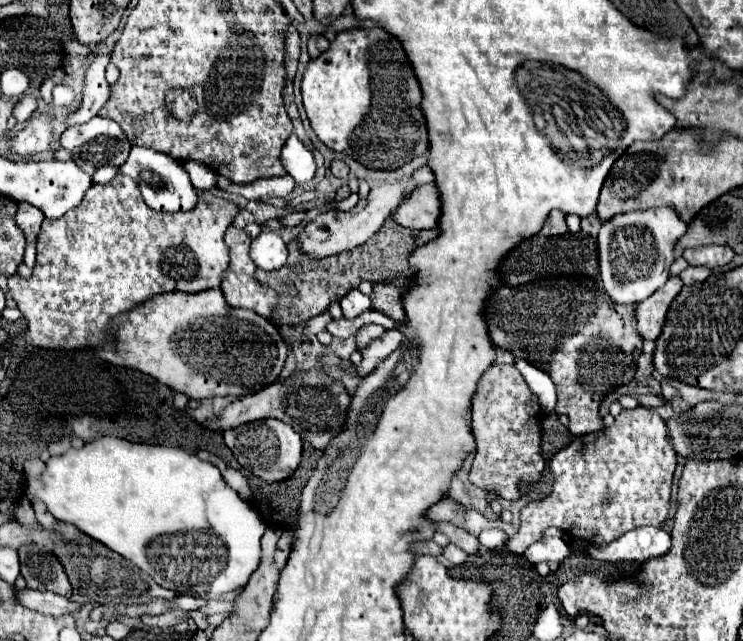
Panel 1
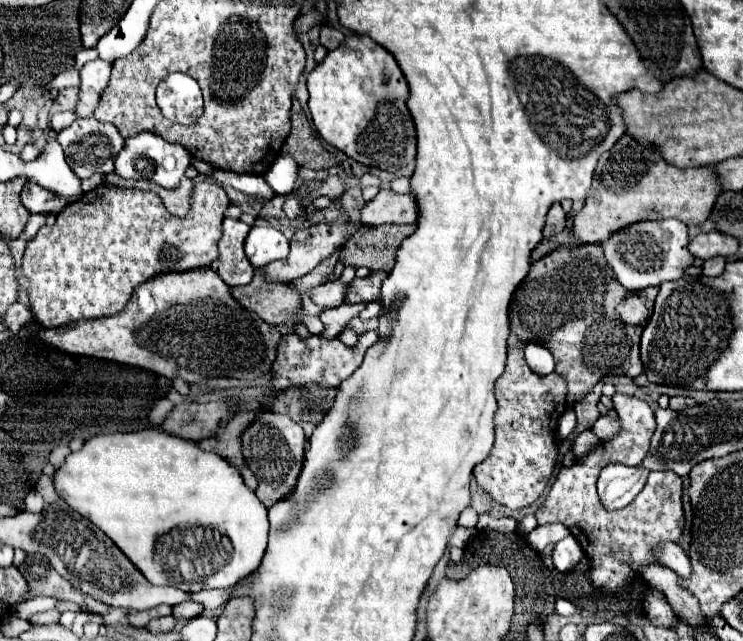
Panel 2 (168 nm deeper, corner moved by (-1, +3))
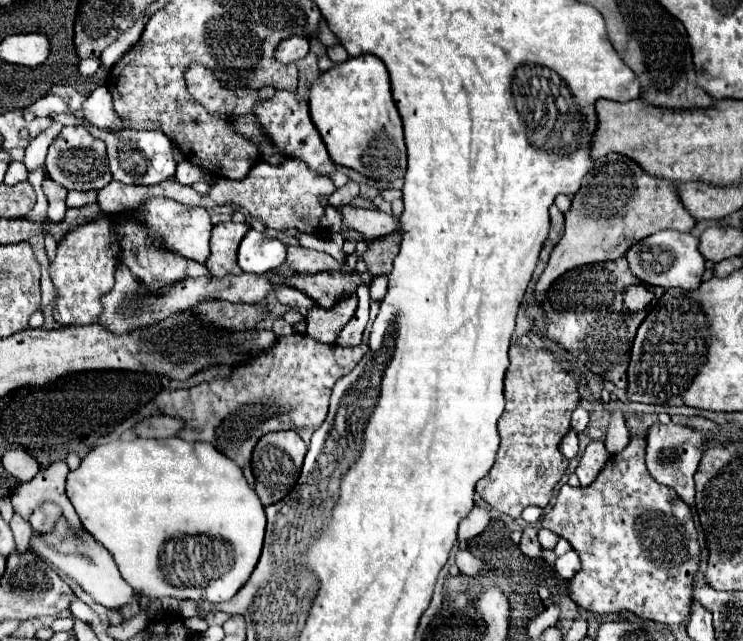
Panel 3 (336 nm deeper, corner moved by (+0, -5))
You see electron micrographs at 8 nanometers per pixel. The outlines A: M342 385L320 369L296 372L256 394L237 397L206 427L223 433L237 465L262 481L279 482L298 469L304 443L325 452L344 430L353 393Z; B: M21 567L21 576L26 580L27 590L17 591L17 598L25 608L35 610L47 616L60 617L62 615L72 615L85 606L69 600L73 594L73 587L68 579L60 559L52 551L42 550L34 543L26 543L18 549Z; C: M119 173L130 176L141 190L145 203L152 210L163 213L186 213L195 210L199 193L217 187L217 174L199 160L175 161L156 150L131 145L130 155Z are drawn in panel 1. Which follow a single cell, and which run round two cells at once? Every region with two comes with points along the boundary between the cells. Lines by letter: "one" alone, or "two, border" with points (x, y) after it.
A: two, border (221, 431), (253, 419), (274, 417), (289, 424), (304, 442)
B: two, border (28, 589), (53, 591), (68, 599)
C: two, border (182, 162), (182, 168), (187, 173), (189, 182), (199, 192)

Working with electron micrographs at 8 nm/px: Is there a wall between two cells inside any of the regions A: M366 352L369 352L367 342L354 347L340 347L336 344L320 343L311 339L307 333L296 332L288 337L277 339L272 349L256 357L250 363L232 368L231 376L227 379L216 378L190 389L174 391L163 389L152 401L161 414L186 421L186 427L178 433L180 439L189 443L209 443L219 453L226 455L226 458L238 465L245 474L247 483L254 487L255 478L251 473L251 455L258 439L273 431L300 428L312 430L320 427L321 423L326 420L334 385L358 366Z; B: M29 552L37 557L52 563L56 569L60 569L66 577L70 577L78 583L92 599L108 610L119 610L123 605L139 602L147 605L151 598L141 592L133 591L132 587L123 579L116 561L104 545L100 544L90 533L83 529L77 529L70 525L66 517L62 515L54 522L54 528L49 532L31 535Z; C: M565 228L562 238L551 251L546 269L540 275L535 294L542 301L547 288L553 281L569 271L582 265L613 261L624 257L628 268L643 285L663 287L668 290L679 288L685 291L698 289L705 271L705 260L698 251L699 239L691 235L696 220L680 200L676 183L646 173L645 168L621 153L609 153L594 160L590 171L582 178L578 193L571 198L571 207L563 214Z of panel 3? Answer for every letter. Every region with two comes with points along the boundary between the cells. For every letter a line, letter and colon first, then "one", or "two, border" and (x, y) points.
A: one
B: one
C: two, border (689, 232), (679, 231), (674, 228), (657, 230), (635, 242), (623, 256)

